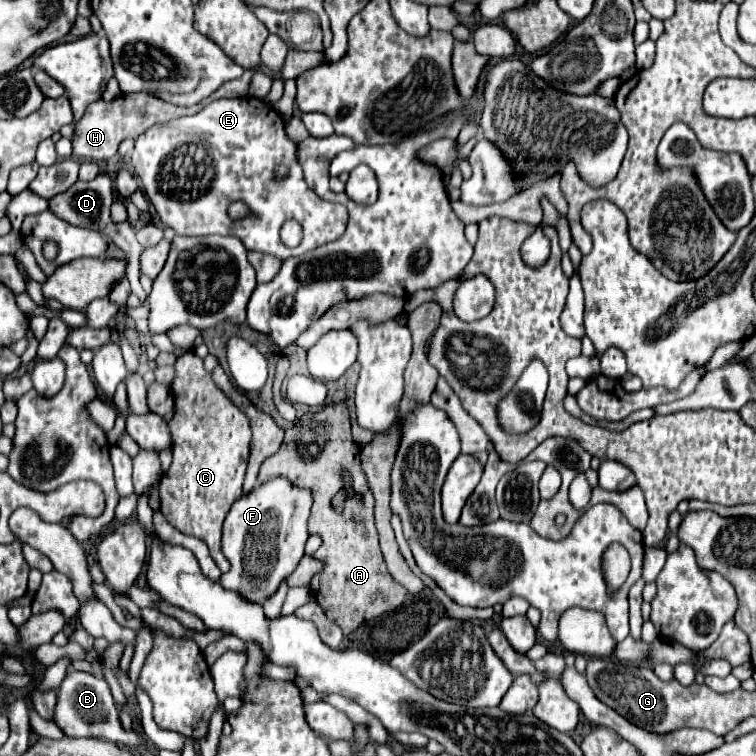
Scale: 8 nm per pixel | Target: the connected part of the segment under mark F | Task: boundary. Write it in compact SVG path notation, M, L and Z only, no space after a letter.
M281 475L241 495L231 505L223 523L223 553L231 563L231 571L221 575L221 585L239 591L249 601L263 603L279 587L281 579L295 571L305 553L311 505L313 493L289 483L289 479Z

